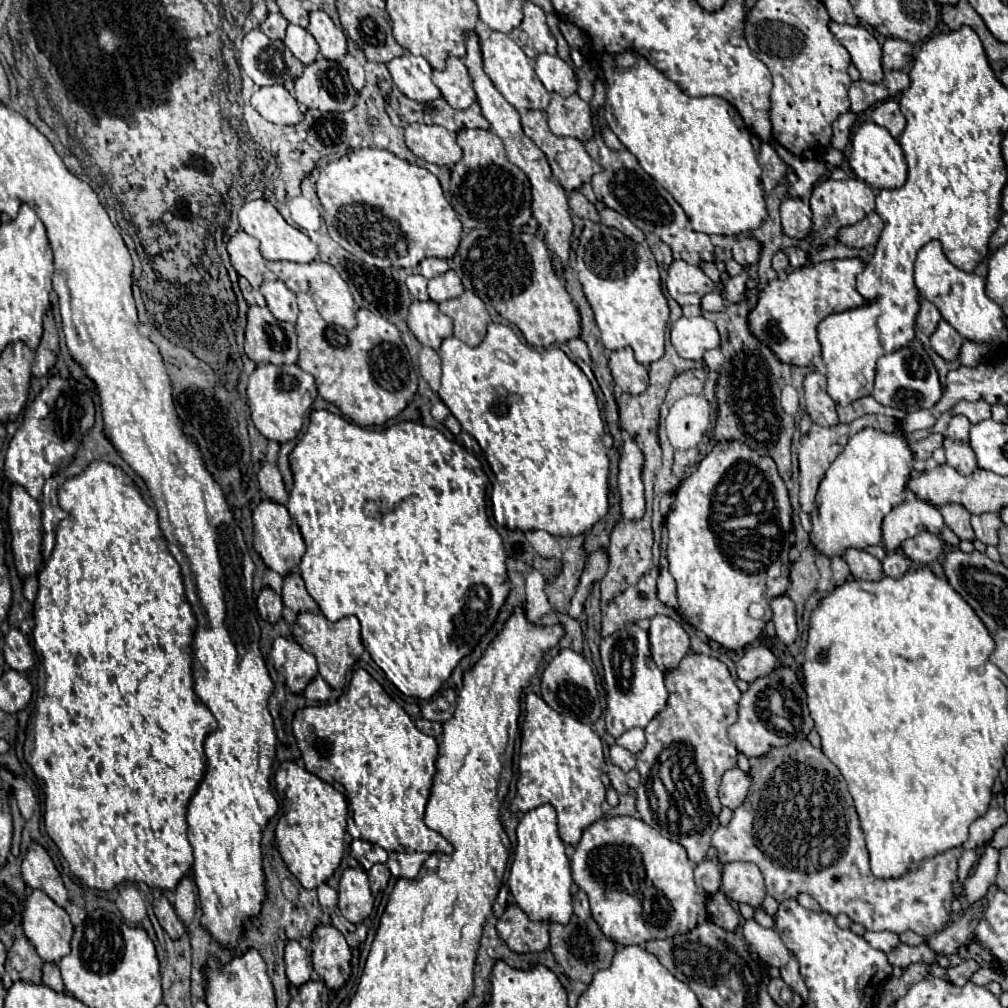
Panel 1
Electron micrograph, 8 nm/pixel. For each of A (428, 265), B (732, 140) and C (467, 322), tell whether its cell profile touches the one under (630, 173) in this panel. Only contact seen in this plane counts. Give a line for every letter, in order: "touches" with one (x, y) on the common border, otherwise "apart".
A: apart
B: touches (666, 190)
C: apart

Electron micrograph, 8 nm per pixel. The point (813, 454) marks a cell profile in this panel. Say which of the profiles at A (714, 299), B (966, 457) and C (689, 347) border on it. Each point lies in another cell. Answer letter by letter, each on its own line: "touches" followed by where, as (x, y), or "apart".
A: apart
B: apart
C: apart

